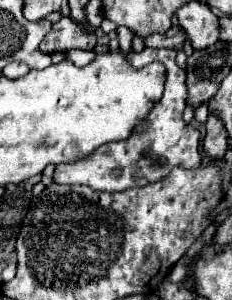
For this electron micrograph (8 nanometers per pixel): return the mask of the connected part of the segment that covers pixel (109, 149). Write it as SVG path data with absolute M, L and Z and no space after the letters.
M143 49L141 53L127 53L127 61L131 67L145 67L153 61L165 65L165 93L149 111L145 121L131 133L125 141L113 141L97 147L85 159L77 159L73 163L61 163L55 167L53 181L61 185L87 185L95 191L125 191L131 187L143 187L147 183L155 183L171 173L173 167L197 169L199 161L199 131L183 121L183 109L187 103L187 85L185 73L175 63L173 49Z

